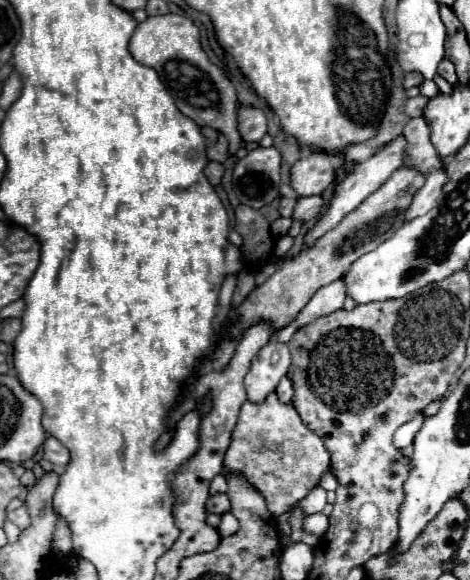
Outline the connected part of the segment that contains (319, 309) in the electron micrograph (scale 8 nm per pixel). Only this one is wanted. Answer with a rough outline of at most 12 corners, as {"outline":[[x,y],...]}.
{"outline":[[345,285],[321,287],[275,339],[287,343],[297,329],[341,309]]}

